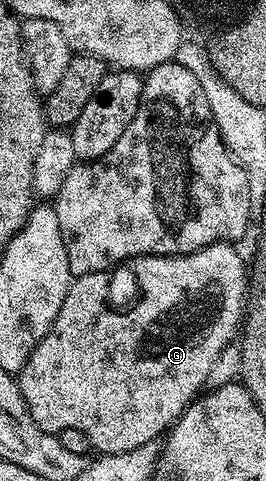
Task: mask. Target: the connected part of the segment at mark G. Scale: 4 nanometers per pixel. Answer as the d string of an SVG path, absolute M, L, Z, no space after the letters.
M224 242L221 244L210 244L205 246L201 250L196 252L185 252L182 256L137 256L134 257L133 265L135 264L135 280L139 283L139 301L132 306L128 312L114 312L113 309L107 305L107 291L111 288L111 275L110 271L106 272L94 272L93 274L85 274L84 276L76 276L72 279L71 289L69 294L65 294L65 302L61 302L61 314L57 314L57 318L53 322L53 326L49 330L49 334L45 334L45 338L41 338L41 342L33 350L33 354L29 354L29 358L25 362L23 369L17 373L17 379L19 381L19 389L21 394L25 398L25 402L29 406L29 414L33 414L33 422L37 422L37 426L41 426L41 430L50 432L52 434L58 434L61 430L81 430L81 434L85 434L89 438L92 449L96 453L106 454L112 456L113 454L121 454L125 450L137 450L137 446L145 446L145 442L150 440L159 440L174 425L175 421L182 416L183 411L186 410L187 405L192 400L196 399L204 391L207 379L209 378L209 370L213 370L213 364L221 358L221 352L229 347L230 344L240 335L241 325L245 320L245 309L249 304L249 290L247 294L247 266L249 270L249 264L243 261L243 256L238 252L236 245L231 242Z

